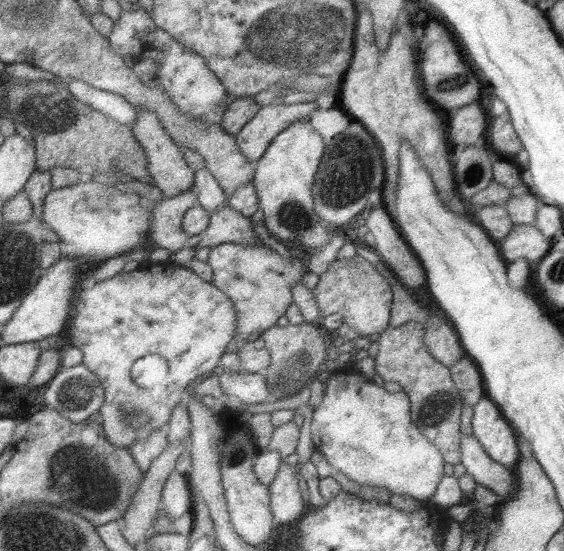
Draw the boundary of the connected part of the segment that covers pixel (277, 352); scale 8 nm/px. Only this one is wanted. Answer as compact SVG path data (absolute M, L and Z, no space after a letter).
M302 323L302 325L286 325L286 327L270 327L262 333L264 349L270 353L270 365L264 369L262 377L270 391L270 403L276 399L290 399L300 393L302 387L308 387L312 379L322 373L322 365L328 359L328 341L324 341L320 327Z

